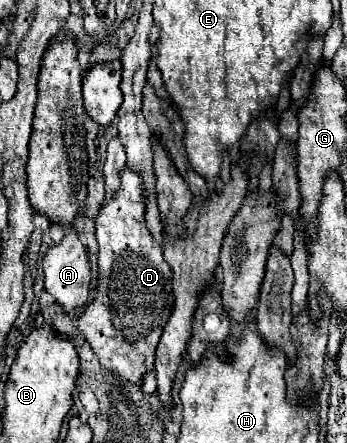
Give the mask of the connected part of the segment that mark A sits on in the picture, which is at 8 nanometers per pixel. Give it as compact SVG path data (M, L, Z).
M68 230L64 240L60 244L54 244L44 256L44 288L56 298L58 304L64 306L66 312L72 312L88 302L90 282L92 282L92 272L90 272L88 250L80 242L78 234L74 230Z

